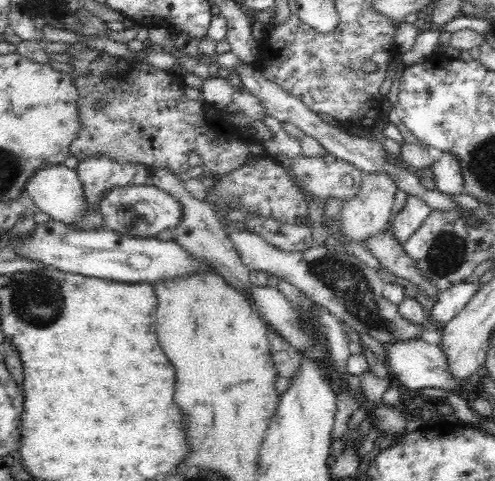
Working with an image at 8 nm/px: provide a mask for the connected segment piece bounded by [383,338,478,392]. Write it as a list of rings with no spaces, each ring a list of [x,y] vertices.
[[[406,340],[406,342],[396,342],[396,344],[383,344],[387,351],[386,365],[392,381],[396,385],[404,385],[410,390],[420,390],[420,388],[440,388],[442,390],[456,392],[456,390],[478,391],[476,385],[477,376],[468,377],[463,381],[456,381],[450,371],[448,371],[448,359],[437,341]]]

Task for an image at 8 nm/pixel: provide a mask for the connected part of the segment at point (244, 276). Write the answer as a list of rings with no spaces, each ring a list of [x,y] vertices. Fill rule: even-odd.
[[[150,166],[149,184],[170,193],[173,198],[177,199],[177,202],[183,205],[182,220],[175,226],[172,240],[176,241],[188,254],[204,260],[215,271],[218,271],[232,288],[245,292],[245,294],[252,294],[254,286],[252,281],[250,281],[250,277],[248,277],[251,270],[242,263],[238,251],[236,251],[230,240],[229,232],[220,223],[216,212],[210,204],[194,199],[185,189],[184,182],[180,180],[178,175],[157,166]]]

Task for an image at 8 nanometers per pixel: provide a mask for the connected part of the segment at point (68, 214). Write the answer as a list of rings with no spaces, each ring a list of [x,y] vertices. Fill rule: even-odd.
[[[65,163],[44,165],[42,168],[39,168],[26,181],[23,190],[39,211],[64,224],[74,224],[88,208],[86,199],[84,199],[82,183],[77,175],[77,169],[70,169]]]

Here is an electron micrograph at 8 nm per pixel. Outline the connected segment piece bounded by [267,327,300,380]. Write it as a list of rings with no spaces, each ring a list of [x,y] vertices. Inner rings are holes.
[[[267,327],[267,337],[277,374],[290,380],[300,364],[299,352],[272,327]]]

